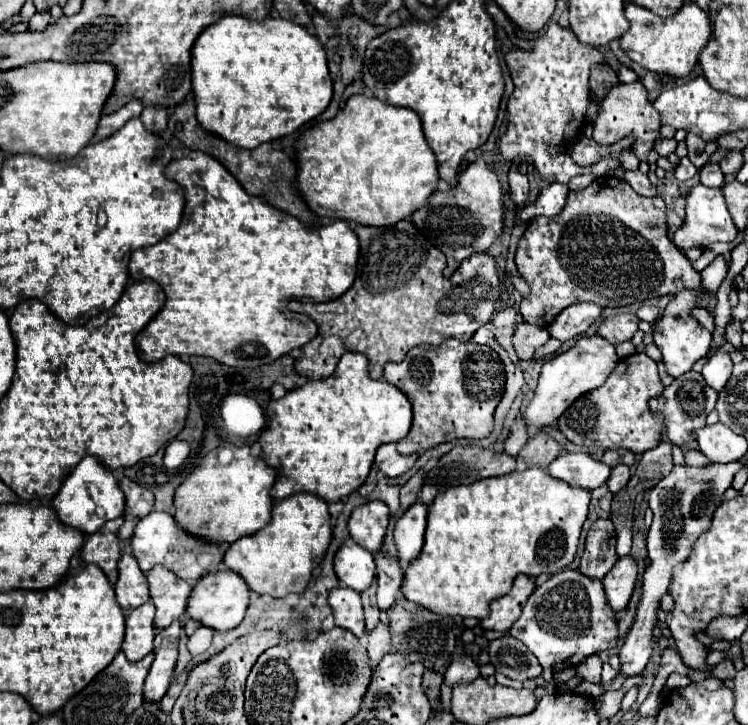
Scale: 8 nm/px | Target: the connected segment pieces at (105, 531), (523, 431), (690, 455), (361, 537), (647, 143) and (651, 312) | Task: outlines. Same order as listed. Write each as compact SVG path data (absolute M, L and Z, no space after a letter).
M122 517L108 521L102 529L98 529L94 535L88 535L84 545L82 545L82 559L86 559L86 563L94 563L98 565L106 577L114 583L116 581L116 563L120 559L120 547L118 547L118 537L116 531L120 529L120 525L124 523Z
M520 411L516 421L514 421L514 425L512 425L512 431L510 431L510 435L508 435L506 443L504 443L506 445L506 453L516 457L526 441L528 441L528 427L522 423L522 411Z
M693 449L684 453L684 460L688 466L704 467L710 464L710 461L700 451Z
M368 501L352 511L348 531L358 545L366 547L372 553L378 553L388 529L388 519L390 509L386 507L386 503Z
M634 81L630 85L618 83L608 91L608 95L600 103L592 137L600 145L612 145L612 143L620 141L622 137L634 135L636 137L634 153L638 155L638 159L646 159L648 153L654 149L654 143L660 139L660 127L662 127L662 121L658 119L658 111L654 109L654 105L646 97L644 85L640 81Z
M644 305L636 312L636 315L640 320L655 324L660 317L660 310L655 306Z

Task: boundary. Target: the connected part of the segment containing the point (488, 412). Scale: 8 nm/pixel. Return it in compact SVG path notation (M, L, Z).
M446 339L442 345L416 345L400 363L384 367L384 381L398 387L412 403L412 429L398 441L402 455L432 449L452 439L488 437L494 409L504 393L504 365L488 345Z

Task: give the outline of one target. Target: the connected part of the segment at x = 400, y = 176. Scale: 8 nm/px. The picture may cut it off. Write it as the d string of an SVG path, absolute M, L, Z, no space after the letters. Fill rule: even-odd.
M352 95L336 117L304 131L294 149L298 167L296 189L300 191L310 211L318 217L388 227L392 223L408 219L416 209L424 207L438 185L436 157L424 139L420 117L410 109L382 103L376 97Z

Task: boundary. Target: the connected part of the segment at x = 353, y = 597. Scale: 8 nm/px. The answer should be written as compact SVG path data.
M336 587L328 595L328 605L332 607L338 627L352 631L356 637L364 633L364 613L360 603L360 593L348 587Z

